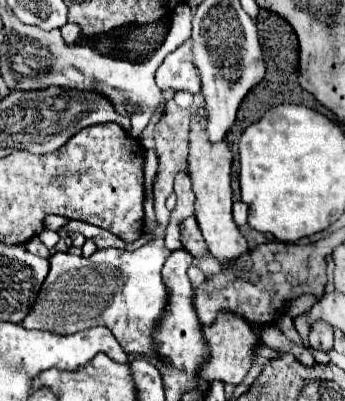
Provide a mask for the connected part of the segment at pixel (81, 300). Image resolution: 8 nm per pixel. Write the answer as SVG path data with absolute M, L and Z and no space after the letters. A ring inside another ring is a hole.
M152 238L134 252L118 248L96 250L90 258L56 252L50 258L50 274L42 284L34 310L26 316L22 326L58 334L106 326L126 354L162 360L154 346L154 332L168 306L168 290L162 282L162 266L168 254L162 238Z

